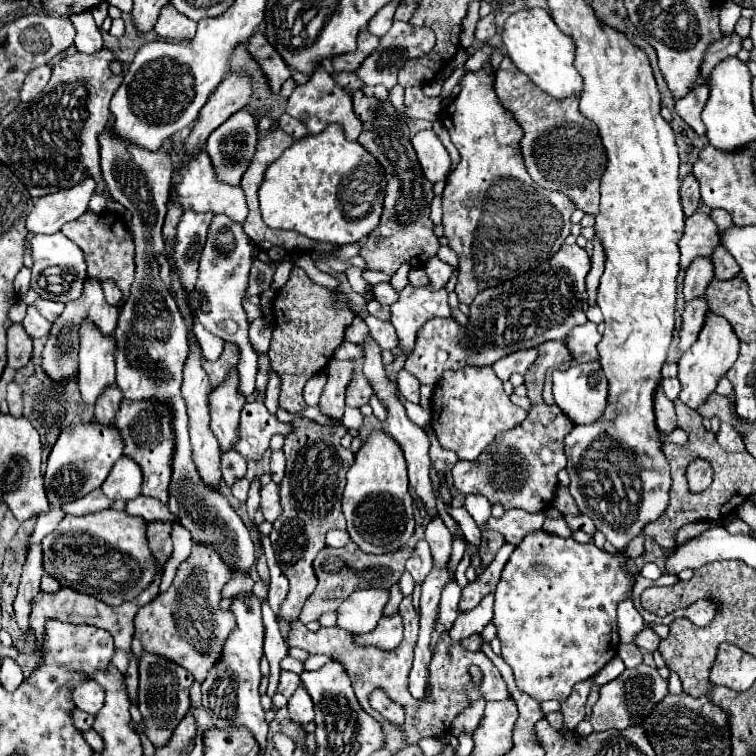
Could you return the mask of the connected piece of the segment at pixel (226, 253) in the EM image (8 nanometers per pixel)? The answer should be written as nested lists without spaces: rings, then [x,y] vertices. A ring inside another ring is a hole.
[[[214,214],[208,228],[208,240],[202,252],[200,276],[194,292],[194,308],[202,326],[222,340],[234,340],[238,346],[242,346],[244,356],[254,354],[248,340],[248,320],[242,310],[242,300],[246,296],[244,290],[248,286],[248,274],[252,266],[252,252],[254,244],[242,226],[224,214]]]

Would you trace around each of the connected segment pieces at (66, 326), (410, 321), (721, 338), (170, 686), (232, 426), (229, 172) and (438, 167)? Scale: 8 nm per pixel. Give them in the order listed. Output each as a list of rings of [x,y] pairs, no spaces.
[[[94,278],[86,280],[82,296],[78,300],[70,301],[66,304],[62,316],[58,316],[58,320],[54,320],[54,324],[50,328],[50,334],[48,334],[48,342],[44,344],[42,358],[40,358],[42,360],[42,370],[48,374],[48,378],[52,378],[58,384],[64,384],[64,382],[70,382],[70,380],[76,378],[76,372],[78,372],[78,348],[80,348],[78,330],[80,330],[80,324],[84,322],[84,318],[90,320],[92,324],[96,324],[96,328],[104,336],[112,334],[114,328],[116,328],[116,322],[118,322],[118,308],[112,308],[104,300],[100,282],[94,280]]]
[[[406,286],[400,292],[400,298],[390,306],[390,322],[398,332],[398,348],[410,356],[414,350],[416,334],[426,324],[426,320],[438,316],[448,318],[450,306],[446,298],[446,288],[434,290],[432,286]]]
[[[708,312],[698,340],[678,360],[678,380],[682,384],[678,398],[688,408],[698,410],[706,402],[706,398],[716,390],[718,382],[726,376],[726,372],[736,362],[736,358],[738,358],[738,338],[734,336],[734,330],[730,328],[730,324],[722,316],[714,316]]]
[[[148,652],[142,654],[140,660],[140,684],[138,684],[138,702],[142,712],[142,722],[138,724],[138,732],[144,732],[154,748],[162,748],[168,744],[174,728],[186,716],[190,708],[188,688],[192,686],[194,678],[190,672],[182,670],[182,666],[162,660],[162,656],[150,656]]]
[[[234,370],[228,380],[210,394],[210,430],[220,442],[220,452],[228,452],[238,442],[238,420],[246,404],[246,398],[238,392],[238,372]]]
[[[238,110],[206,140],[206,150],[214,160],[218,180],[226,180],[228,184],[240,182],[258,142],[256,122],[248,110]]]
[[[420,130],[412,138],[412,146],[416,150],[426,180],[430,180],[432,184],[444,180],[450,168],[450,156],[440,138],[434,134],[434,130]]]

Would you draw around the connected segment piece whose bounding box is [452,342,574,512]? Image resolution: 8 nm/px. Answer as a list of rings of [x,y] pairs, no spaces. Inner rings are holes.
[[[546,342],[538,346],[538,358],[524,374],[524,386],[532,402],[526,420],[516,428],[512,428],[510,432],[500,434],[498,438],[500,448],[486,448],[476,462],[464,462],[464,460],[456,462],[456,466],[452,468],[452,480],[458,492],[482,494],[484,498],[488,498],[492,506],[502,504],[504,510],[522,508],[526,512],[540,512],[552,502],[554,492],[558,488],[556,474],[566,466],[562,440],[570,432],[574,422],[558,406],[544,404],[542,384],[546,370],[552,366],[560,366],[564,362],[570,362],[570,352],[566,352],[562,342]],[[528,496],[538,496],[538,498],[528,498]]]

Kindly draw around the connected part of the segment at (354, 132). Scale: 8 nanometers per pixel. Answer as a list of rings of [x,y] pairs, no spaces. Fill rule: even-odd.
[[[322,67],[318,68],[318,72],[314,72],[314,76],[306,84],[294,88],[294,92],[288,98],[286,112],[290,116],[294,116],[296,120],[300,120],[302,124],[306,124],[310,134],[320,134],[332,122],[338,122],[344,128],[348,140],[356,140],[360,136],[360,132],[362,132],[362,122],[358,120],[358,116],[352,110],[352,96],[350,96],[350,92],[344,90],[342,86],[338,86],[332,80],[332,76]]]

